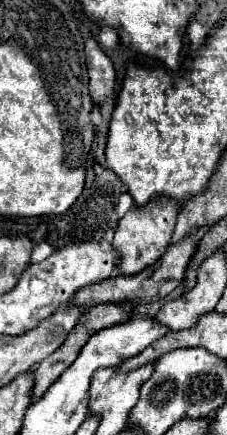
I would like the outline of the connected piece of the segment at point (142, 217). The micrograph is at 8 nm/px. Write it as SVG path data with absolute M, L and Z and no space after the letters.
M158 198L156 202L152 202L152 206L144 206L144 210L140 210L140 206L132 206L120 218L118 230L112 240L112 246L116 250L120 250L120 254L122 254L122 260L118 264L120 274L136 274L162 258L162 254L166 252L166 248L170 244L174 224L176 224L176 214L180 212L180 206L182 204L172 202L172 198Z

